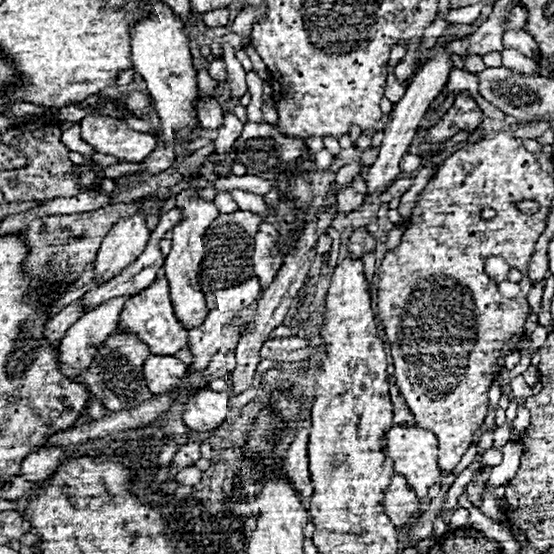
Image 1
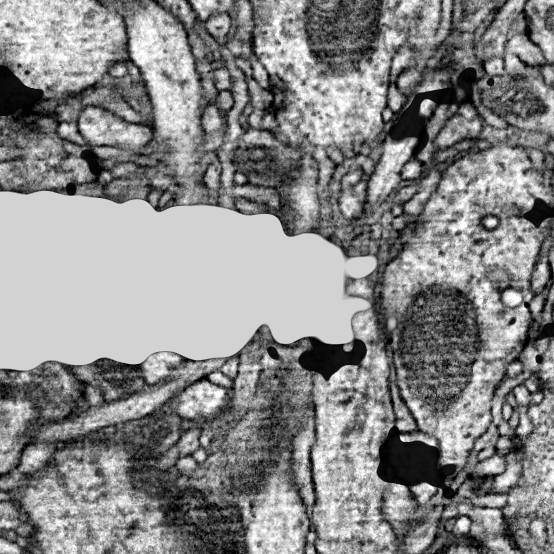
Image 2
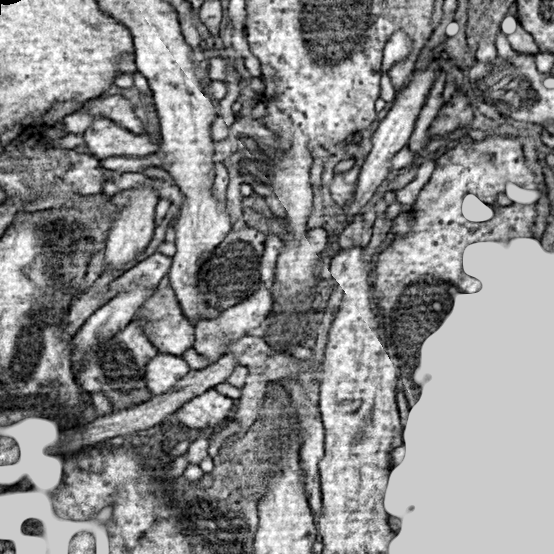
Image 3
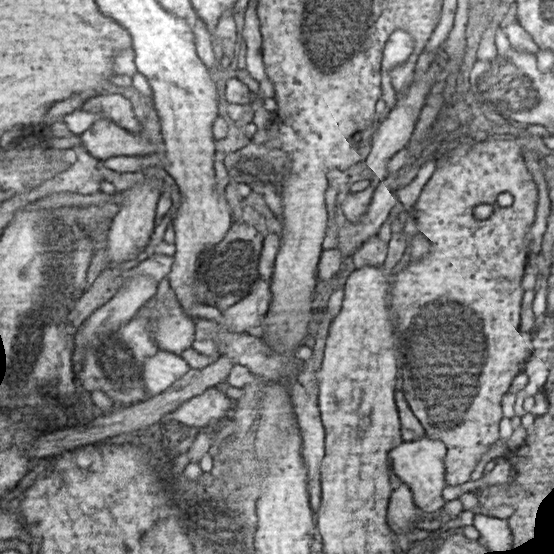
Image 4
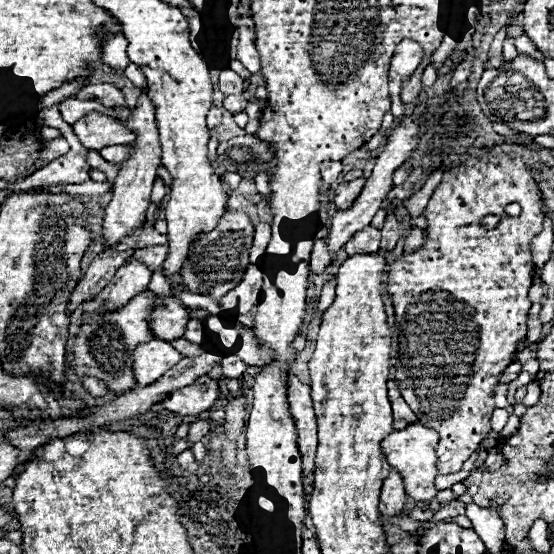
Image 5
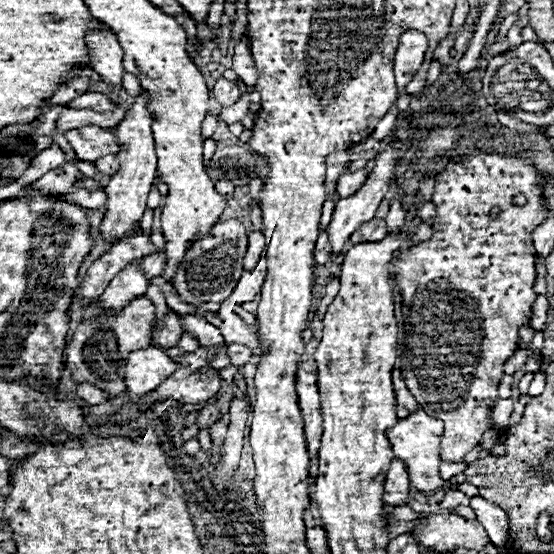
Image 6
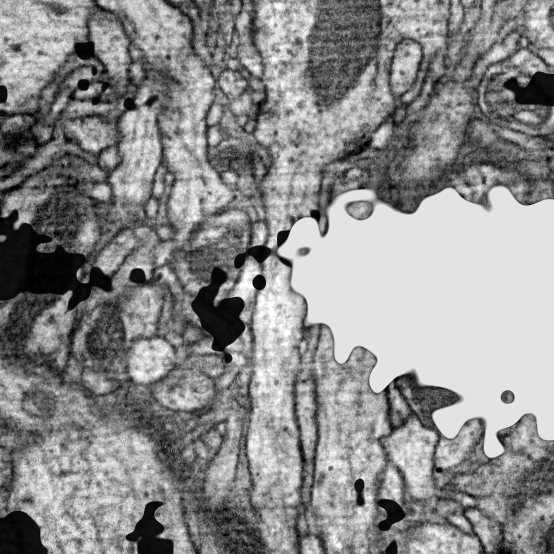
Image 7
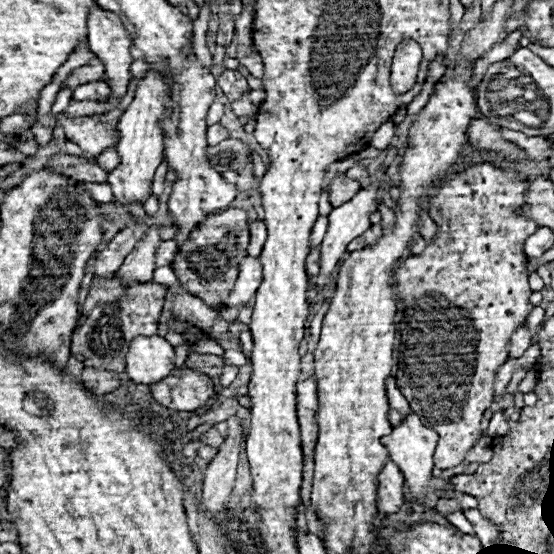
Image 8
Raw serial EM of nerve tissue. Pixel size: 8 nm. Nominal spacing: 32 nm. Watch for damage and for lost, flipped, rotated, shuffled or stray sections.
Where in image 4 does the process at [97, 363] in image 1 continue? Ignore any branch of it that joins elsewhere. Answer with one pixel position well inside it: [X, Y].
[112, 361]

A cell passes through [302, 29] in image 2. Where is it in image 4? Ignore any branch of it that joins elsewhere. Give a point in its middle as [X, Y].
[319, 11]

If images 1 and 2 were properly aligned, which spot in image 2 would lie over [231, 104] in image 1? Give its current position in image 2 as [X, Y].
[233, 112]

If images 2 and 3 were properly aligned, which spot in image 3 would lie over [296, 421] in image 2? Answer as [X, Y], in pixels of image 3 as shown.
[304, 432]

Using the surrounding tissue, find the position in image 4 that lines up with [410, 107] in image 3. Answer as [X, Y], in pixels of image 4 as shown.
[411, 108]

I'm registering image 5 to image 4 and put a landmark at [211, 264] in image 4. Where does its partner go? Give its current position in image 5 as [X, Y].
[204, 254]

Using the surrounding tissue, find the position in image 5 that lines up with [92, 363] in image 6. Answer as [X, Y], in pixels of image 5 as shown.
[97, 353]

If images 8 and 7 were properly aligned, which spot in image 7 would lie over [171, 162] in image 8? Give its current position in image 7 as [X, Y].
[171, 162]

